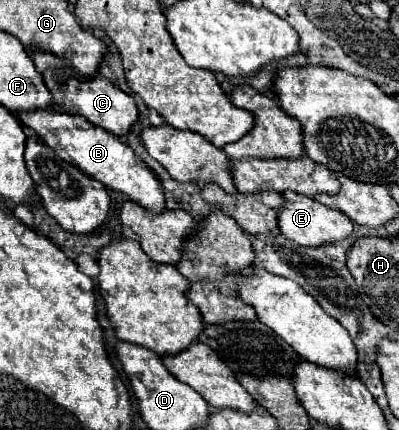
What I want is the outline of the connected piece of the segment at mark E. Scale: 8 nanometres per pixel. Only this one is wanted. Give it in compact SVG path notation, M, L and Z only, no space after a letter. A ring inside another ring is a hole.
M285 190L283 200L285 202L277 214L277 222L279 222L277 226L287 238L291 238L303 246L315 248L315 246L321 246L323 242L343 240L353 230L353 222L345 214L339 214L339 210L333 210L329 206L319 204L313 198L305 198L303 194L295 194L293 190Z

